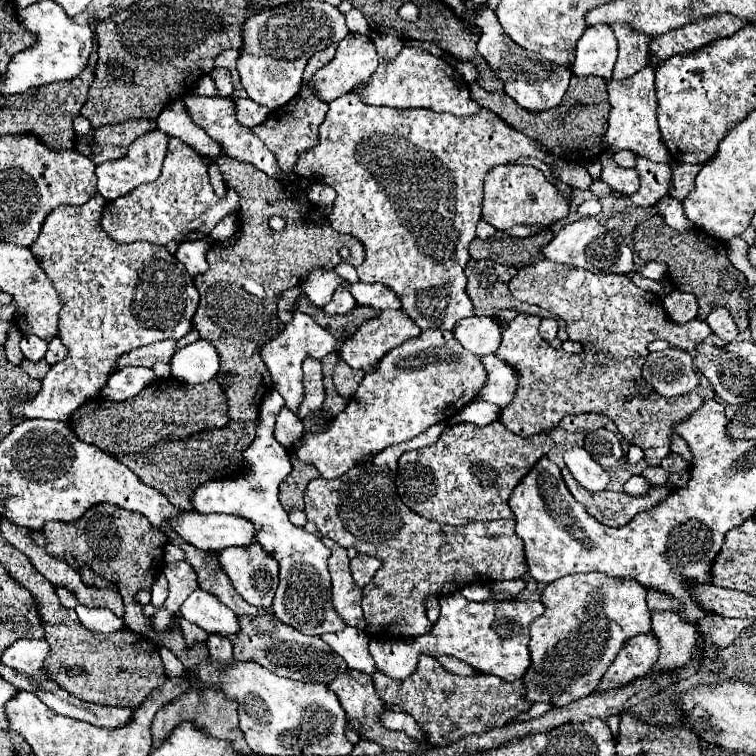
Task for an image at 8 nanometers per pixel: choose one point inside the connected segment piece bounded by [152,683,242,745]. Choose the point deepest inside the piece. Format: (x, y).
(210, 710)

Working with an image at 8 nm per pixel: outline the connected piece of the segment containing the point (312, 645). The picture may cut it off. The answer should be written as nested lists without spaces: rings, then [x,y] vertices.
[[[270,613],[238,617],[238,623],[240,623],[238,635],[230,637],[236,661],[256,661],[280,677],[298,679],[306,683],[318,681],[326,685],[348,669],[344,659],[340,655],[334,655],[334,651],[330,651],[330,647],[326,647],[326,643],[320,637],[306,637]]]

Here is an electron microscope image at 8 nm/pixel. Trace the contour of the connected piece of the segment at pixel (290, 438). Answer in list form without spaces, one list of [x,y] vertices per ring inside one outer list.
[[[286,407],[280,411],[280,415],[276,417],[276,439],[286,447],[294,447],[298,443],[298,439],[304,435],[304,427],[302,421],[296,419],[296,415],[292,411],[288,411]]]

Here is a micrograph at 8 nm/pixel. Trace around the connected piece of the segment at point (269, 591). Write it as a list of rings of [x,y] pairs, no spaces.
[[[258,543],[222,549],[220,563],[244,601],[258,607],[272,605],[278,587],[278,561],[270,559]]]

